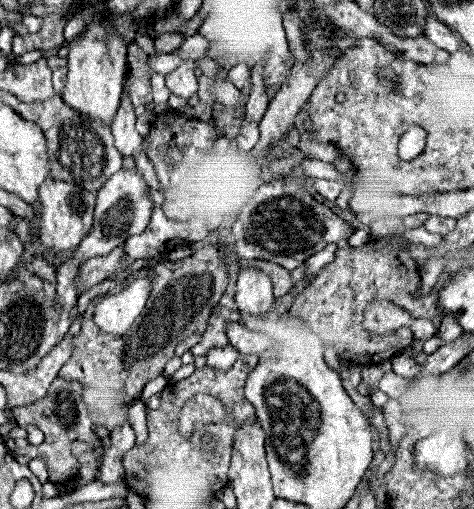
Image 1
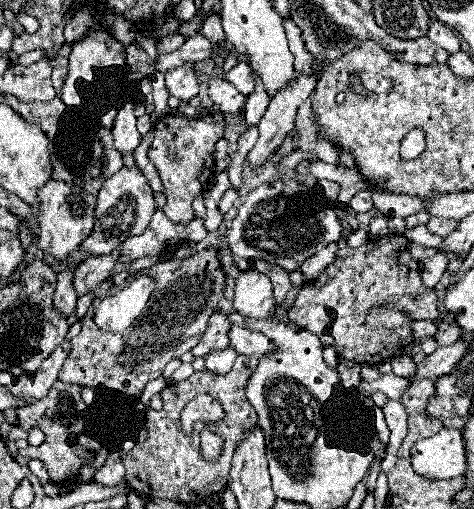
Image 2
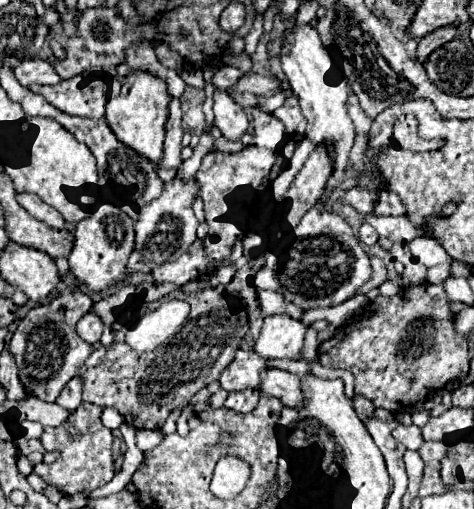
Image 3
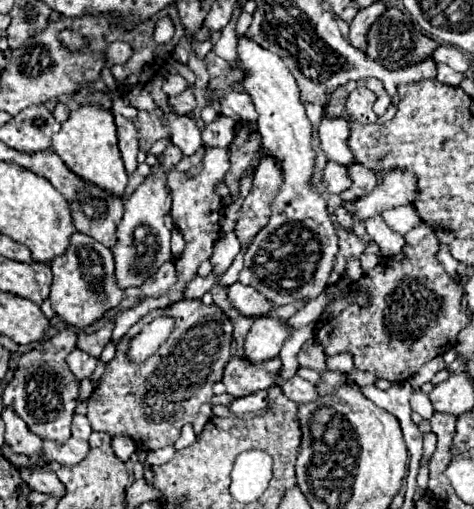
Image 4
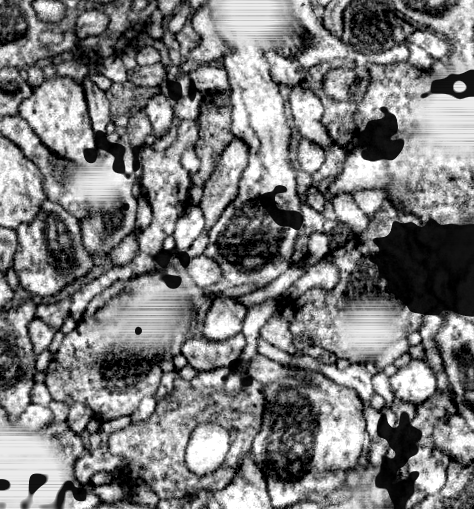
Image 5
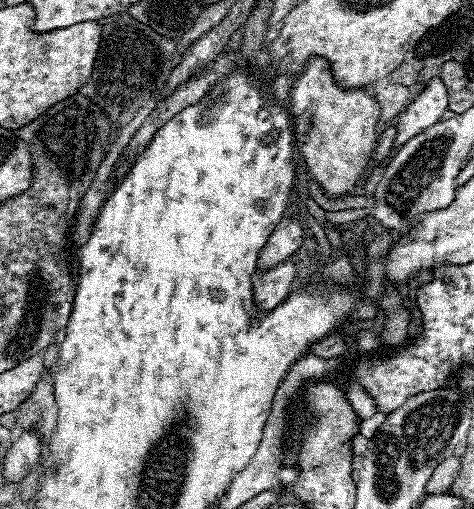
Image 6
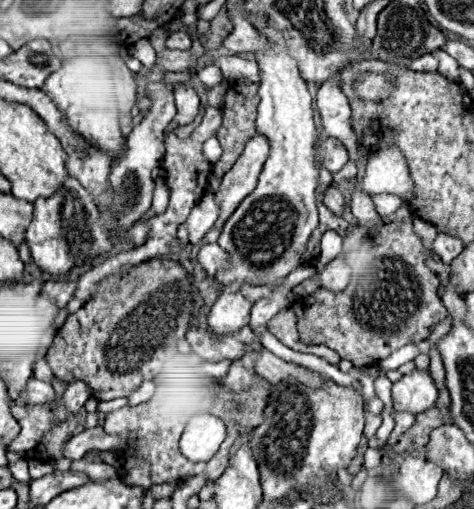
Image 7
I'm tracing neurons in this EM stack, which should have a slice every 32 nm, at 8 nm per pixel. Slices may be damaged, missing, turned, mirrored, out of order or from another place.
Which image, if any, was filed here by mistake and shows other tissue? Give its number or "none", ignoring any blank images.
6

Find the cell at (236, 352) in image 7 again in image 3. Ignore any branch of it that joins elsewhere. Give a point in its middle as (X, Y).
(243, 373)

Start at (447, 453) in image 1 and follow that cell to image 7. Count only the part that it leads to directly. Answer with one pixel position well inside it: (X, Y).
(419, 481)

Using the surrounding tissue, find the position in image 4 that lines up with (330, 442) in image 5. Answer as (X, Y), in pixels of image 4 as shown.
(374, 463)

